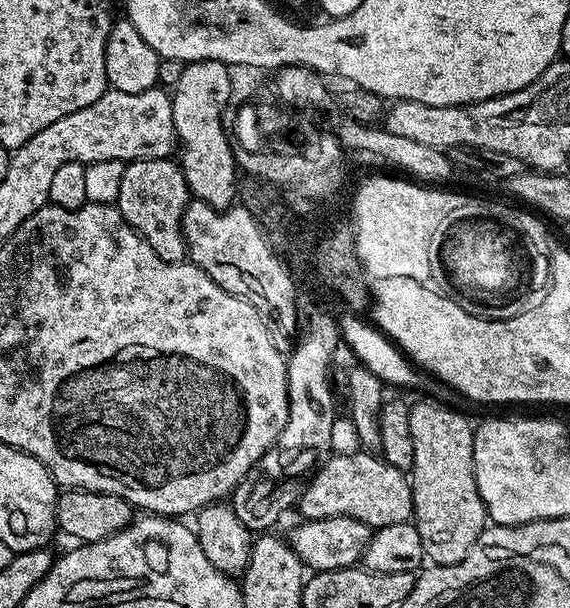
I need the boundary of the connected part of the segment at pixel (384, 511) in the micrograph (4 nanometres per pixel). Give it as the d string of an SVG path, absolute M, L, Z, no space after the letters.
M370 451L327 456L306 483L306 490L302 493L301 516L307 521L351 517L360 519L360 523L375 531L389 524L404 524L414 516L409 476Z

